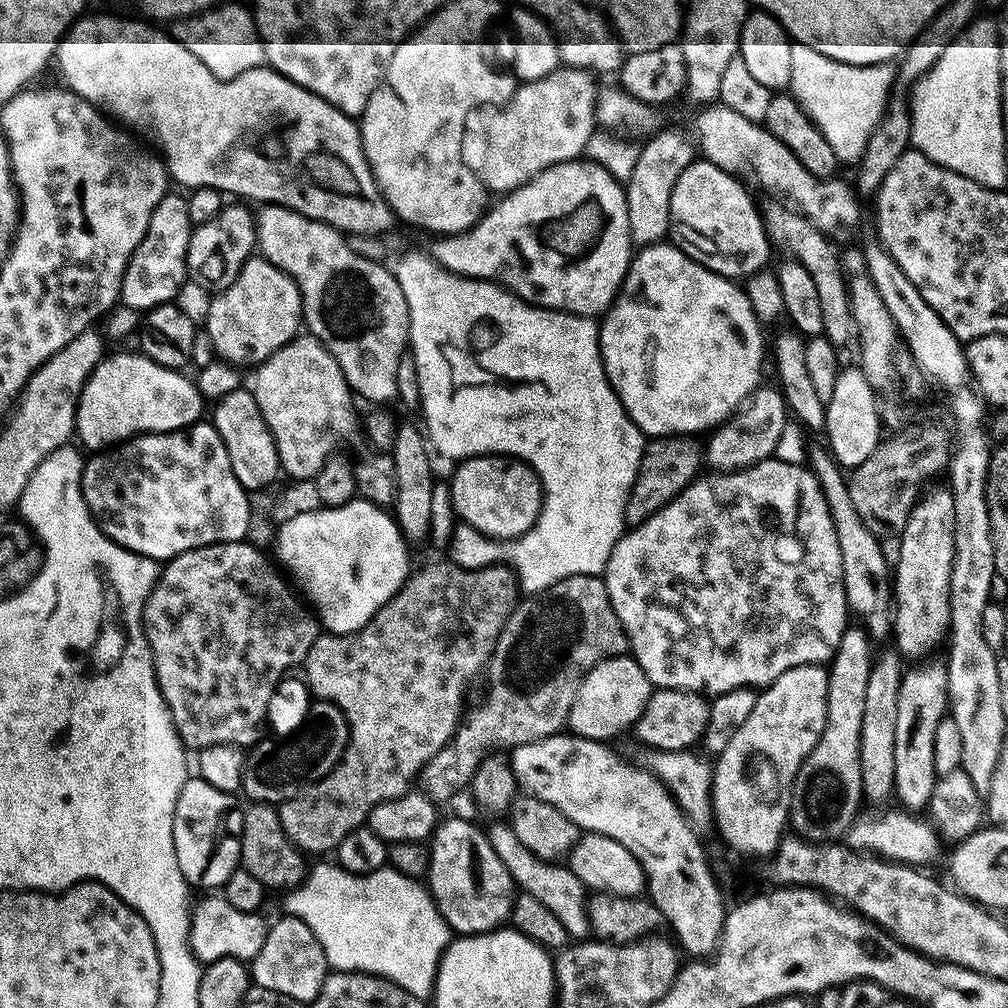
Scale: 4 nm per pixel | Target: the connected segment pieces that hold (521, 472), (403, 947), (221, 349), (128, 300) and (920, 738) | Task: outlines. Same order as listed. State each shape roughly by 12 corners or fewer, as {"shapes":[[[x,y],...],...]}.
{"shapes":[[[469,456],[453,510],[497,540],[534,526],[544,487],[529,464]],[[312,864],[284,900],[333,969],[433,995],[450,929],[421,881]],[[260,254],[208,304],[217,357],[261,364],[296,339],[294,278]],[[165,194],[126,266],[123,307],[147,310],[186,284],[194,225]],[[948,669],[905,671],[894,729],[894,796],[928,808],[934,734],[946,719]]]}

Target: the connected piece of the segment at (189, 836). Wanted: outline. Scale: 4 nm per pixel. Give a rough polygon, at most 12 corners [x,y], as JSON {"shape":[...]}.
{"shape":[[199,778],[174,806],[174,854],[193,889],[240,867],[241,805]]}

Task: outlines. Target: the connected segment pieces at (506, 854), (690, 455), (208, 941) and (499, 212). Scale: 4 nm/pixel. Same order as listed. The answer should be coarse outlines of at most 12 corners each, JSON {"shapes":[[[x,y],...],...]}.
{"shapes":[[[509,823],[486,837],[517,887],[553,910],[571,939],[591,928],[588,890],[527,850]],[[688,434],[645,443],[625,525],[646,522],[701,475]],[[210,894],[193,905],[189,940],[201,963],[257,956],[269,925]],[[542,170],[470,231],[447,272],[596,318],[634,255],[621,181]]]}

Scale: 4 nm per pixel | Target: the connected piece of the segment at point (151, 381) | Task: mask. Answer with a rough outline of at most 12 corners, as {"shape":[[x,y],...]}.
{"shape":[[139,351],[105,355],[75,435],[107,450],[176,432],[206,407],[196,381]]}

